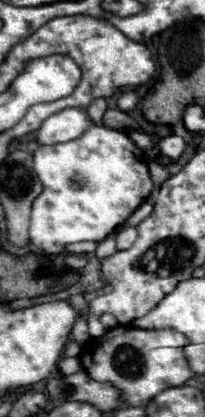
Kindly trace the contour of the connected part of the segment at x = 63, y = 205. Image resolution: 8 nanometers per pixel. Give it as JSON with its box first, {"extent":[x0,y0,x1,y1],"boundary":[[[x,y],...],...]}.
{"extent":[29,125,153,255],"boundary":[[[91,125],[81,137],[57,143],[41,145],[35,151],[35,173],[43,183],[41,195],[33,201],[29,237],[35,247],[47,255],[65,251],[65,245],[79,241],[103,241],[115,227],[123,225],[131,213],[151,195],[153,183],[148,169],[148,159],[123,131]]]}

